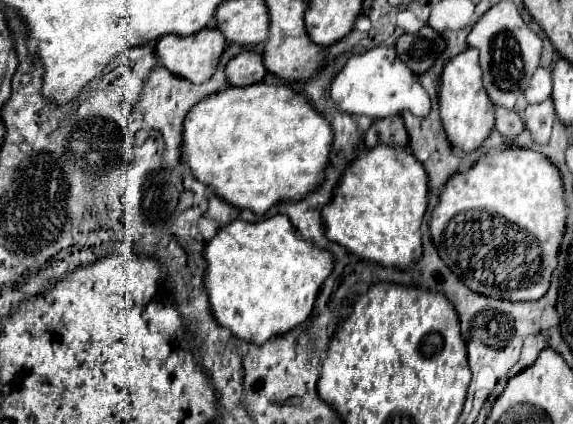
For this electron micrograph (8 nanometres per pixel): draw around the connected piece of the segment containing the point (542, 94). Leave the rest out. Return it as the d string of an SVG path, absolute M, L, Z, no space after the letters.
M539 67L531 75L531 81L529 81L527 89L523 91L523 95L529 103L541 103L541 101L549 99L551 97L551 71Z

